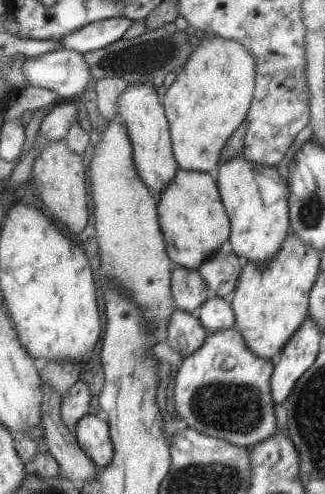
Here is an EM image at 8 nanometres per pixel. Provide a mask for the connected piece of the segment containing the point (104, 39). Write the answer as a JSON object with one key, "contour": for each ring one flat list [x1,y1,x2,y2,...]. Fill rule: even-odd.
{"contour":[[124,17,94,21,80,27,77,31,61,36,57,40,63,48,72,49,82,54,102,50,104,47,123,39,123,34,133,21,133,19,125,19]]}

